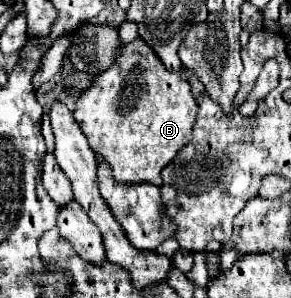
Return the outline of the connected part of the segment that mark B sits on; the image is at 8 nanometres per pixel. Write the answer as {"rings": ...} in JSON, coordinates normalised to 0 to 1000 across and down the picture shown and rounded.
{"rings":[[[467,128],[460,141],[412,161],[399,215],[385,215],[364,242],[337,248],[323,282],[282,309],[261,342],[254,396],[275,416],[289,456],[302,463],[309,497],[385,557],[399,611],[522,611],[550,628],[550,570],[660,470],[674,376],[680,349],[660,322],[660,289],[632,255],[632,228],[619,228],[612,242],[570,235],[557,201],[543,201],[543,181],[502,141],[488,141],[488,128]]]}

